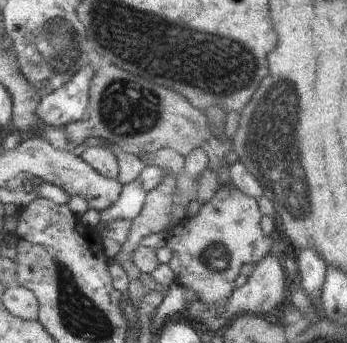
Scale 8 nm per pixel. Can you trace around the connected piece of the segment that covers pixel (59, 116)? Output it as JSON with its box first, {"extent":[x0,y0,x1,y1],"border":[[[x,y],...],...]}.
{"extent":[38,64,94,127],"border":[[[90,64],[76,73],[64,87],[43,96],[38,107],[38,117],[44,125],[65,127],[86,118],[88,90],[94,70]]]}

